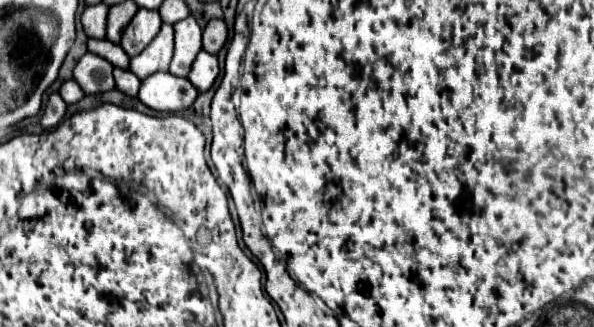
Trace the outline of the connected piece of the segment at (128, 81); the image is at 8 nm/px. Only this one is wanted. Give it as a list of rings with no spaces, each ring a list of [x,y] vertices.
[[[114,68],[112,72],[116,88],[128,96],[136,96],[138,88],[140,88],[140,80],[136,74],[132,74],[130,70],[122,70],[122,68]]]

